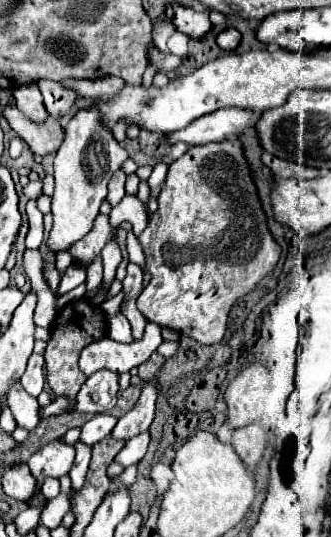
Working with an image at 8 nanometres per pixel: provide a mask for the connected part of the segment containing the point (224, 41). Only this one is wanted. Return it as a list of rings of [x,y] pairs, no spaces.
[[[224,29],[222,33],[218,33],[218,47],[224,51],[234,51],[240,45],[240,31],[236,29]]]

